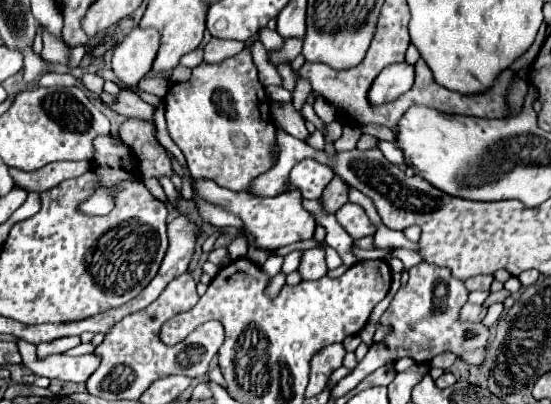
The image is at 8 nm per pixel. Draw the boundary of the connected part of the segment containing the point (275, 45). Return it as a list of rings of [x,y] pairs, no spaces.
[[[263,27],[263,31],[259,31],[257,35],[259,35],[259,41],[265,45],[265,49],[267,49],[267,51],[279,49],[279,47],[283,45],[283,37],[281,37],[277,31],[269,29],[269,27]]]

